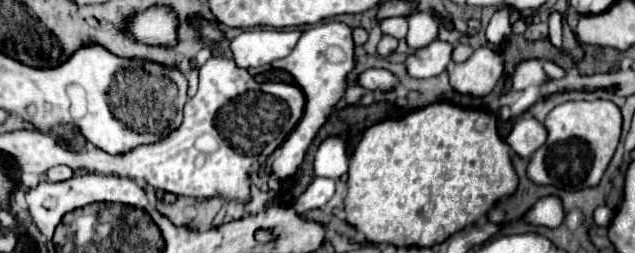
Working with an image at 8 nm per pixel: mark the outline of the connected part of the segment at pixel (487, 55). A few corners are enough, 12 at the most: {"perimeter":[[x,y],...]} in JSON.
{"perimeter":[[477,48],[453,64],[453,90],[483,98],[503,74],[503,56]]}

